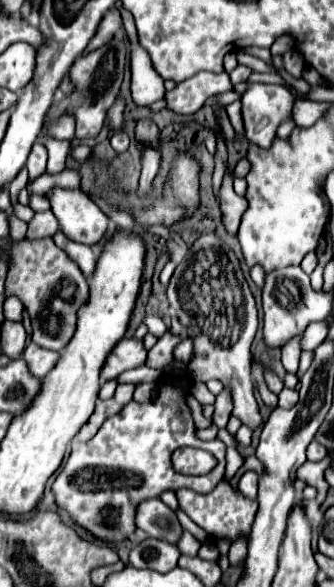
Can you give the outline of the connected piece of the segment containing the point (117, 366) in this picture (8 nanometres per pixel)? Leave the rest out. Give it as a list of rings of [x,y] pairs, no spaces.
[[[124,337],[116,343],[114,351],[110,351],[110,355],[106,357],[106,363],[100,371],[100,381],[106,383],[110,379],[116,379],[122,371],[126,369],[134,369],[146,363],[146,347],[142,345],[140,339],[132,339],[132,337]]]

